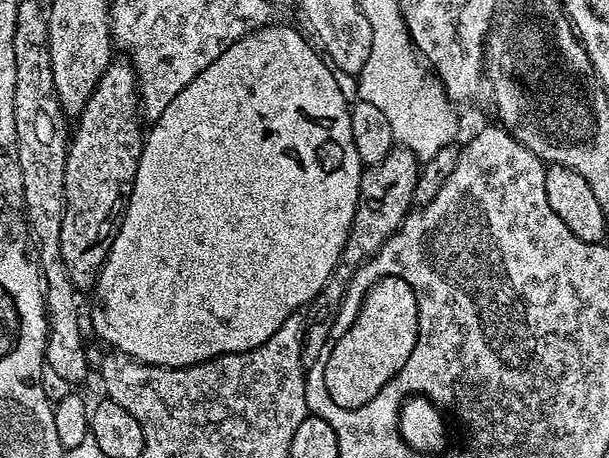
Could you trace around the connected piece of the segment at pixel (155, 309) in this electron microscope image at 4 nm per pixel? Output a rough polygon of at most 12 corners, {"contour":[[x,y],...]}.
{"contour":[[250,29],[143,138],[93,330],[259,348],[343,261],[338,75]]}

